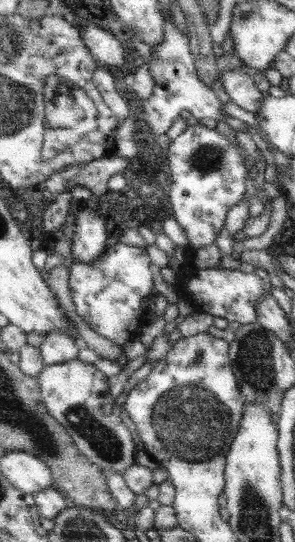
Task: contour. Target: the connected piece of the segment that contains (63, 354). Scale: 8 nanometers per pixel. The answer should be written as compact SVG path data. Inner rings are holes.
M61 330L47 334L39 348L46 365L77 360L80 350L76 337Z

